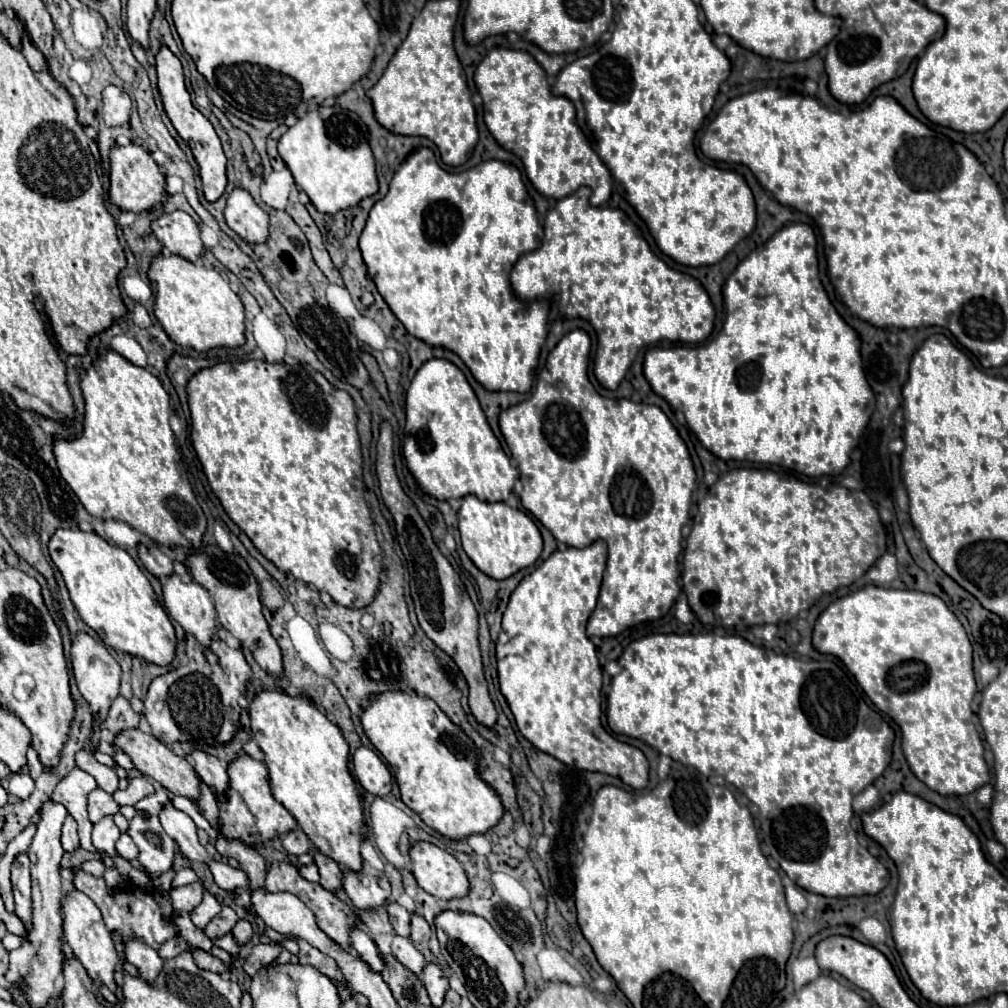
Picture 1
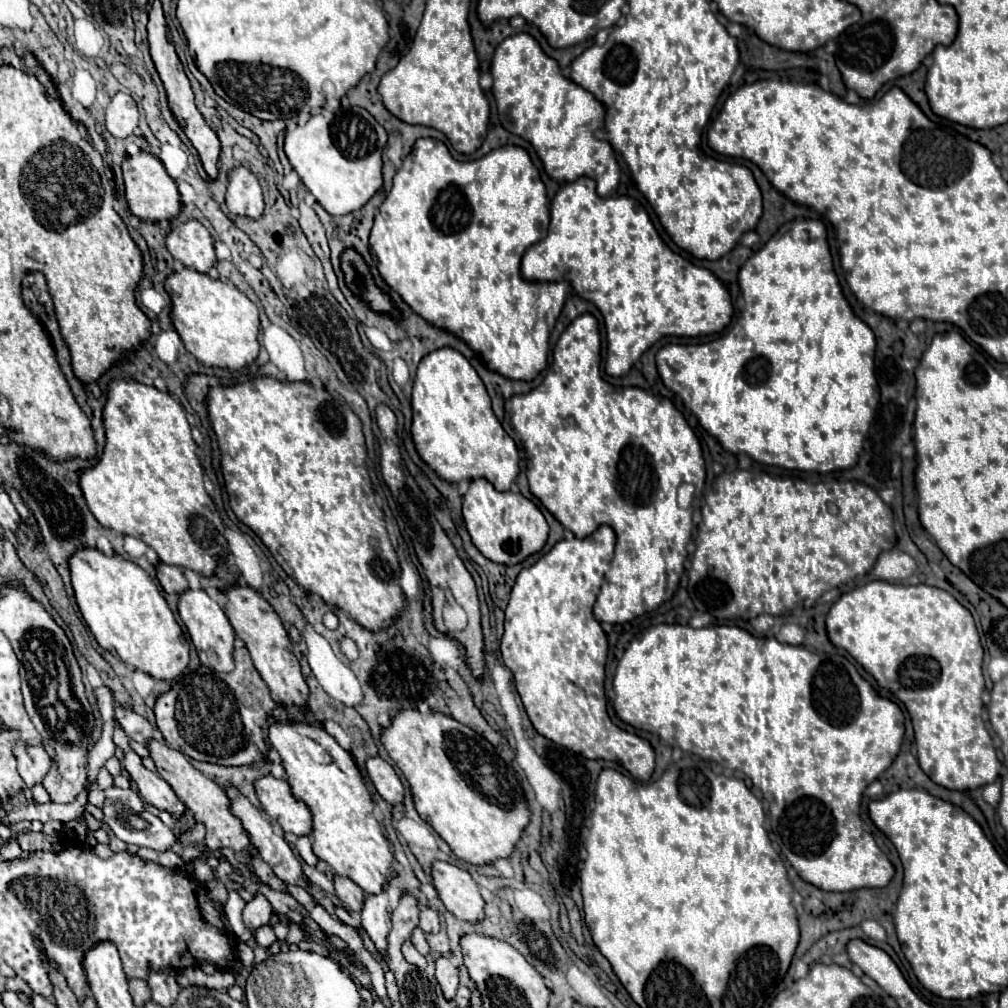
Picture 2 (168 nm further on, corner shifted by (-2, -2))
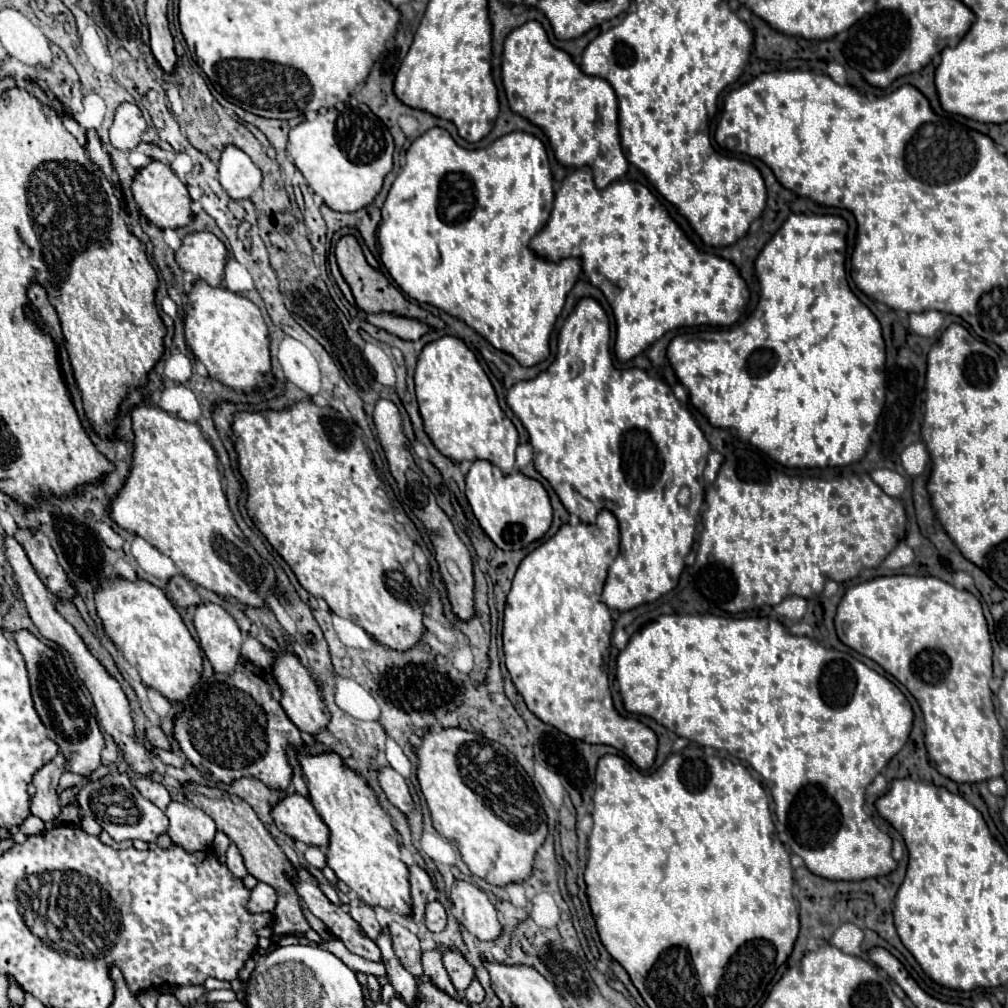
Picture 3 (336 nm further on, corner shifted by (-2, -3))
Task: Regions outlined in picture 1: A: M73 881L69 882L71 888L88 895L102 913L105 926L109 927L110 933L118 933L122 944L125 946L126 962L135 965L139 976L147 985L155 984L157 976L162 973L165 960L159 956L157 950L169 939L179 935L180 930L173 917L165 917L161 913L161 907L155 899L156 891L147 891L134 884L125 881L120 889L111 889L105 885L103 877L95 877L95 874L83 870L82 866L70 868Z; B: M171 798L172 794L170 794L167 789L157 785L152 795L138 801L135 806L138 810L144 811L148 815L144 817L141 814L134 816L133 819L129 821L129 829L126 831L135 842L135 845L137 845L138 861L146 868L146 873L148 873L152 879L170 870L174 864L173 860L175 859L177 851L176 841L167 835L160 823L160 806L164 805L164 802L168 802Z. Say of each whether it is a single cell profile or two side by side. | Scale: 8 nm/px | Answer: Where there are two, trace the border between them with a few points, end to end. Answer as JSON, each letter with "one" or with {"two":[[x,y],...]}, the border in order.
{"A":{"two":[[124,944],[129,939],[134,938],[156,950]]},"B":"one"}

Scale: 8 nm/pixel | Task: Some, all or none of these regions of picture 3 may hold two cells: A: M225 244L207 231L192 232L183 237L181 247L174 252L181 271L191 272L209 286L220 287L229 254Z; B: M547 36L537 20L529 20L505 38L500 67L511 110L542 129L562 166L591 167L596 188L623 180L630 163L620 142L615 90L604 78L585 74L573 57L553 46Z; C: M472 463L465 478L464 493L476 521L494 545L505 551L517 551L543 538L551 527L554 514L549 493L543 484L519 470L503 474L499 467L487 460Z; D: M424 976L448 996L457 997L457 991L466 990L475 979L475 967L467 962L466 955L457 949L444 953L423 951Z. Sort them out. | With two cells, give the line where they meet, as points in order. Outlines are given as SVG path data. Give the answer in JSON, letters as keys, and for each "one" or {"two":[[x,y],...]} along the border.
{"A":"one","B":"one","C":"one","D":{"two":[[442,953],[441,960],[448,978],[457,990]]}}

